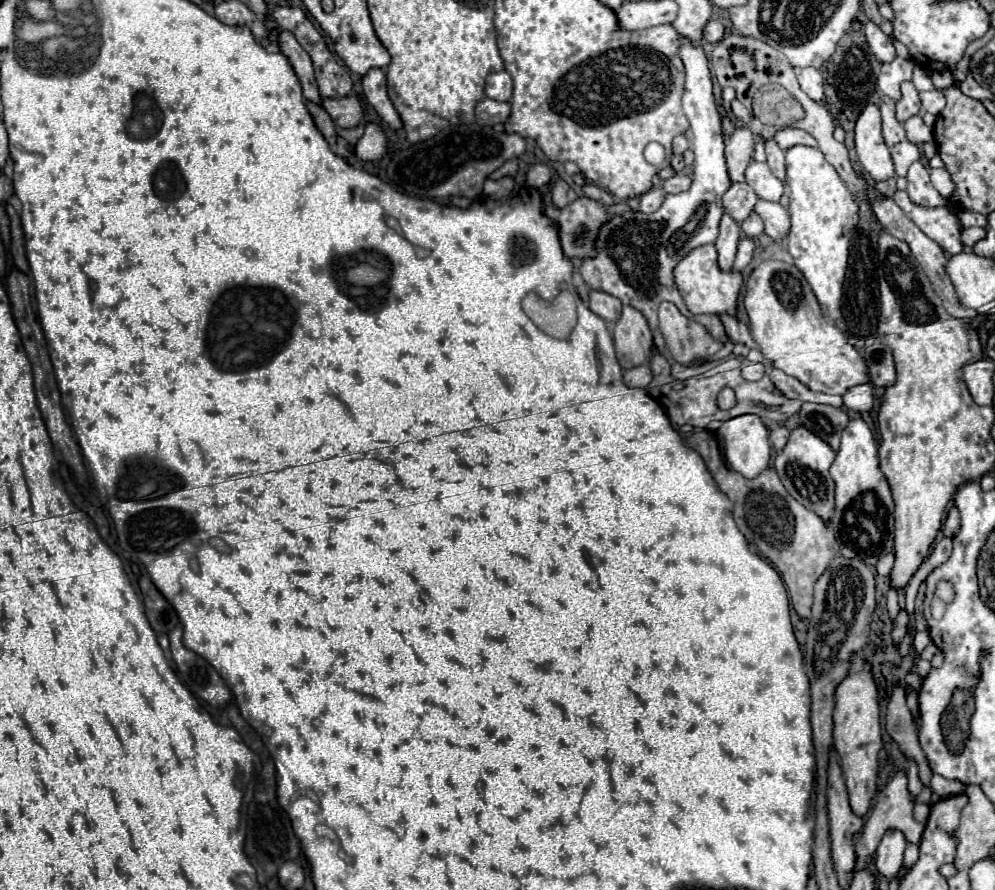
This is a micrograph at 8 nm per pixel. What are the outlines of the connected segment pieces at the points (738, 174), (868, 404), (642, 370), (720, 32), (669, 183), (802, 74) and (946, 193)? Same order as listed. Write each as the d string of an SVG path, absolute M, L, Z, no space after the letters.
M736 127L726 141L726 165L732 183L744 183L744 171L754 153L754 135L748 127Z
M870 383L856 385L842 399L844 399L844 407L846 409L856 411L856 413L866 413L874 405L874 389L872 389Z
M638 365L624 373L624 383L628 387L648 387L650 381L652 381L652 371L648 365Z
M710 19L704 27L704 37L710 43L718 43L724 37L724 25L718 19Z
M674 175L672 179L666 179L662 183L666 193L682 193L682 191L688 191L690 185L692 185L692 179L686 175Z
M806 67L798 71L798 81L802 91L814 99L814 101L824 101L824 77L818 69L814 67Z
M930 171L930 179L932 179L932 185L940 191L940 195L950 201L954 193L954 183L950 181L948 171Z

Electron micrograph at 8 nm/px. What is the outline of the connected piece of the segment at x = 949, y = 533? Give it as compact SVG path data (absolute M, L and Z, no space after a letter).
M953 506L948 511L948 517L946 517L946 521L944 523L944 527L942 527L942 533L946 535L946 537L954 537L956 533L958 533L960 529L960 515L958 509Z

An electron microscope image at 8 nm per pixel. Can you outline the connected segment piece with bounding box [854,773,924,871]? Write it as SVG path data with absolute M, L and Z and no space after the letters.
M896 773L894 779L890 779L890 781L886 783L886 787L878 793L876 803L874 803L874 809L872 809L870 817L866 819L864 829L862 829L860 837L856 839L856 845L854 845L854 849L856 849L856 865L854 865L854 871L860 871L860 867L868 867L868 865L872 863L874 853L876 853L876 849L878 849L878 845L880 845L880 839L882 839L884 833L890 831L890 829L902 831L904 837L906 837L906 841L910 841L910 843L920 843L920 841L922 841L924 825L922 825L922 823L916 823L914 817L912 817L912 805L914 805L914 803L912 803L912 795L908 793L906 785L908 785L906 775L904 775L904 773Z

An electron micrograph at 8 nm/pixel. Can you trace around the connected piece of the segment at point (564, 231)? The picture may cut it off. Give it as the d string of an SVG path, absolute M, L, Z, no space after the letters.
M578 197L560 211L560 243L568 259L592 257L594 239L600 225L606 223L604 205L600 201Z

